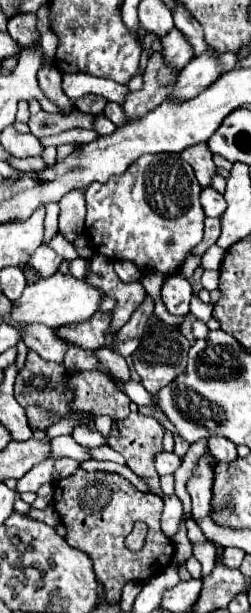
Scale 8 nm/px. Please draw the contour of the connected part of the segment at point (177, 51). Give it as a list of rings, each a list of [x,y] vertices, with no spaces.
[[[173,29],[167,33],[167,37],[161,39],[163,45],[163,61],[167,63],[167,67],[171,69],[181,69],[183,65],[187,65],[187,61],[191,61],[193,57],[193,49],[191,45],[185,41],[183,33],[179,33],[179,29]]]

